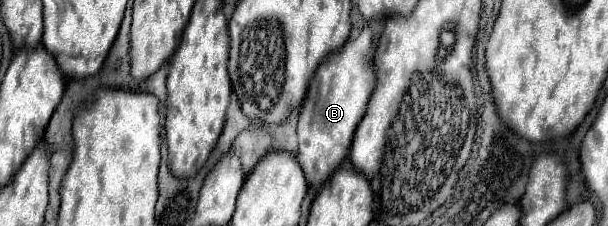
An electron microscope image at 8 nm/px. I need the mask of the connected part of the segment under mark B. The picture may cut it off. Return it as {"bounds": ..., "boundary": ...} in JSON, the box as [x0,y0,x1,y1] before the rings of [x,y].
{"bounds":[298,29,376,187],"boundary":[[[362,29],[356,37],[350,37],[342,49],[334,51],[324,63],[320,63],[308,85],[298,117],[298,161],[312,187],[322,185],[342,163],[350,149],[352,135],[366,111],[376,85],[374,65],[370,65],[370,43],[370,29]]]}

